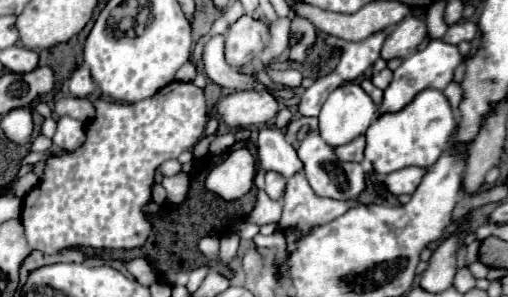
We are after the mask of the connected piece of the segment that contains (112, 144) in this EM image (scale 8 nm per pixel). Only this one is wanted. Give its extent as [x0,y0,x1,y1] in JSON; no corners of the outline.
[21,82,209,254]

